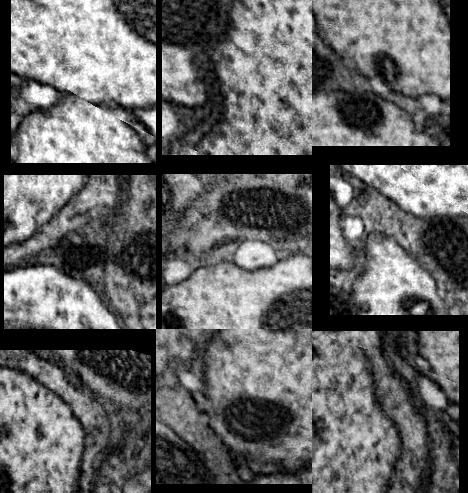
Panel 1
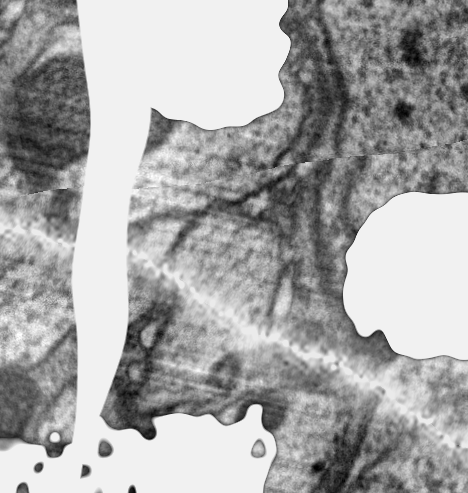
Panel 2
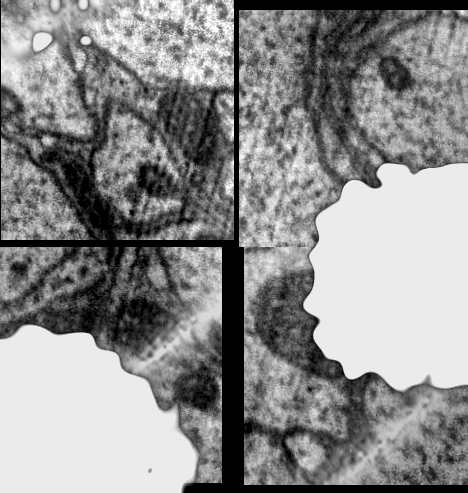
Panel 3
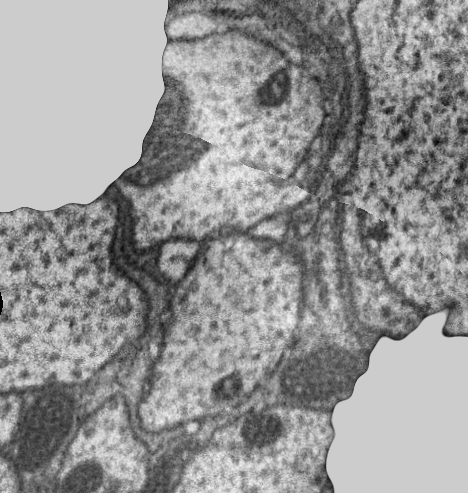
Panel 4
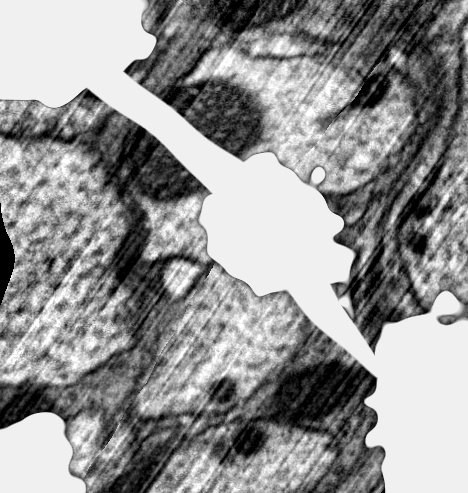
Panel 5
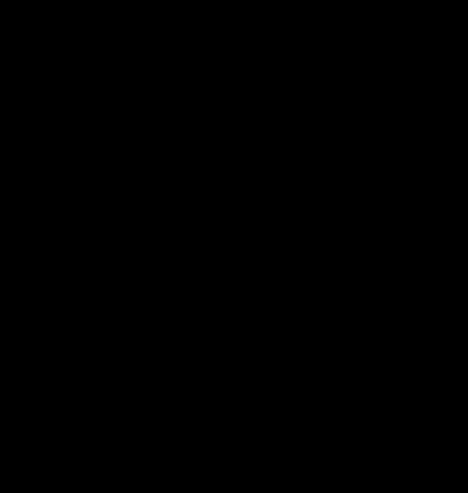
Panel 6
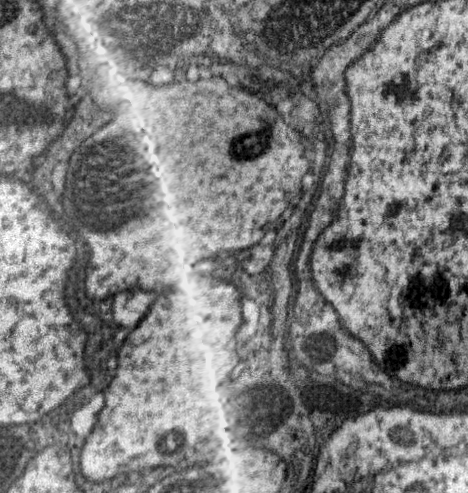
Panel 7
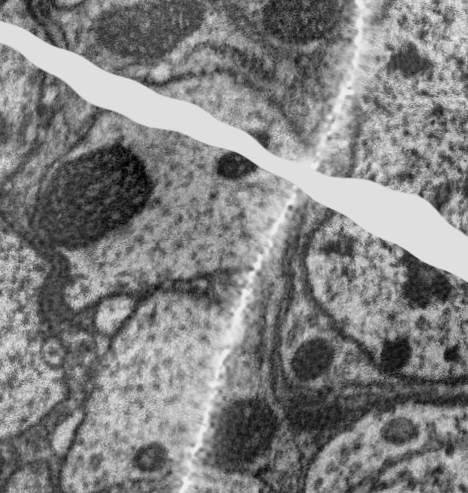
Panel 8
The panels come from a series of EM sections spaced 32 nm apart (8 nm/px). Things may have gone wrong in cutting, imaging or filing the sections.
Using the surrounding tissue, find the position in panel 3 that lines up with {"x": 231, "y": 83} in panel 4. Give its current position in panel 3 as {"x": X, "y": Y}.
{"x": 442, "y": 67}

